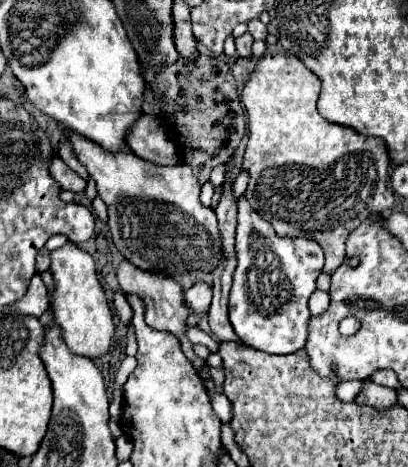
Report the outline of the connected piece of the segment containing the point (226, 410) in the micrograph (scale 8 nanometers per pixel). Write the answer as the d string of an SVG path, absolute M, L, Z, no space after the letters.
M124 261L124 265L118 265L116 269L116 277L118 277L118 283L122 287L124 293L136 293L144 299L146 303L146 323L152 327L152 329L164 329L172 335L178 337L181 348L187 359L192 363L193 367L200 373L200 377L204 379L210 395L212 395L212 409L218 413L218 417L222 423L230 423L232 419L232 405L230 401L226 401L226 395L214 391L214 383L208 375L208 371L204 369L205 361L193 352L193 345L186 336L186 325L188 325L188 317L190 317L190 307L186 305L186 299L184 299L184 291L180 287L180 283L176 283L174 279L164 279L164 277L158 277L158 275L152 275L148 271L142 271L138 269L136 265L130 265Z

